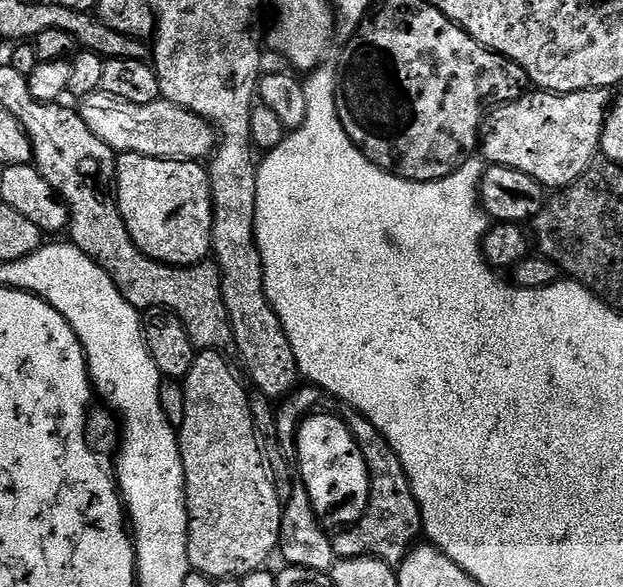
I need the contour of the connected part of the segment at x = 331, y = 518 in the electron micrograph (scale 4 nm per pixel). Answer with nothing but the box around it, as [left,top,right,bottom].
[295,411,370,529]

